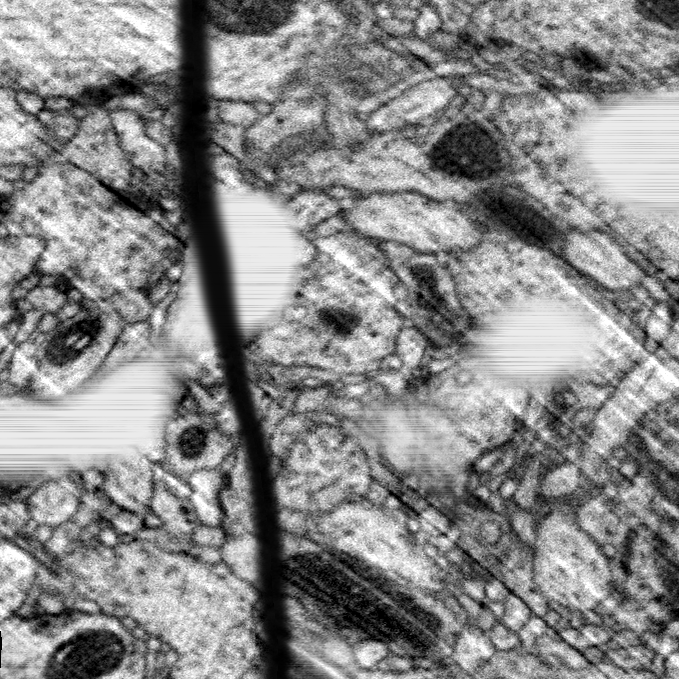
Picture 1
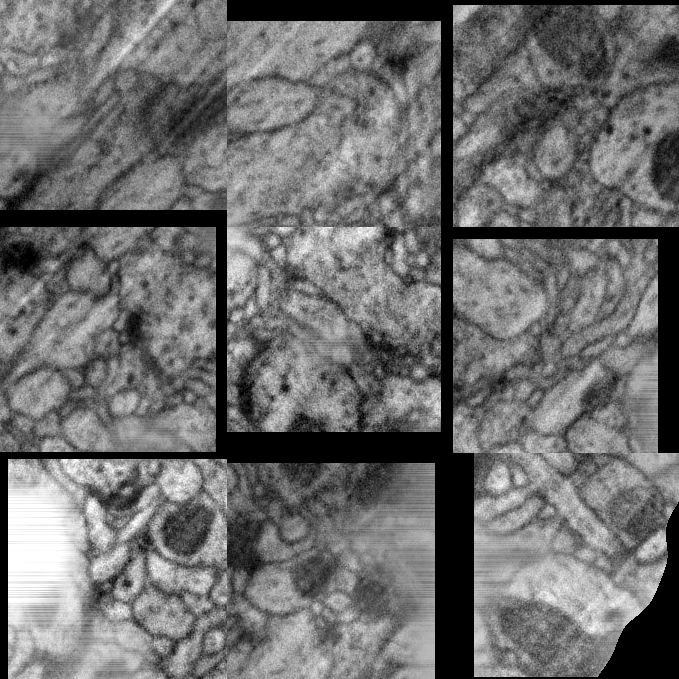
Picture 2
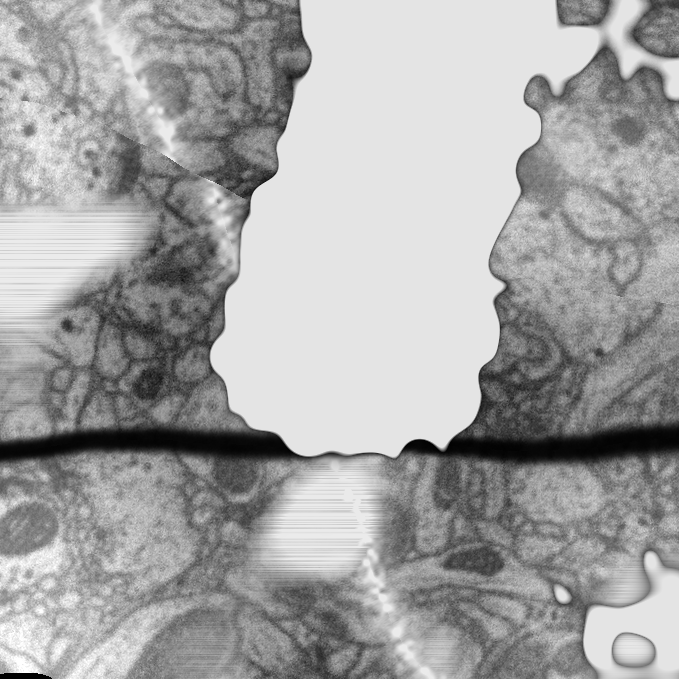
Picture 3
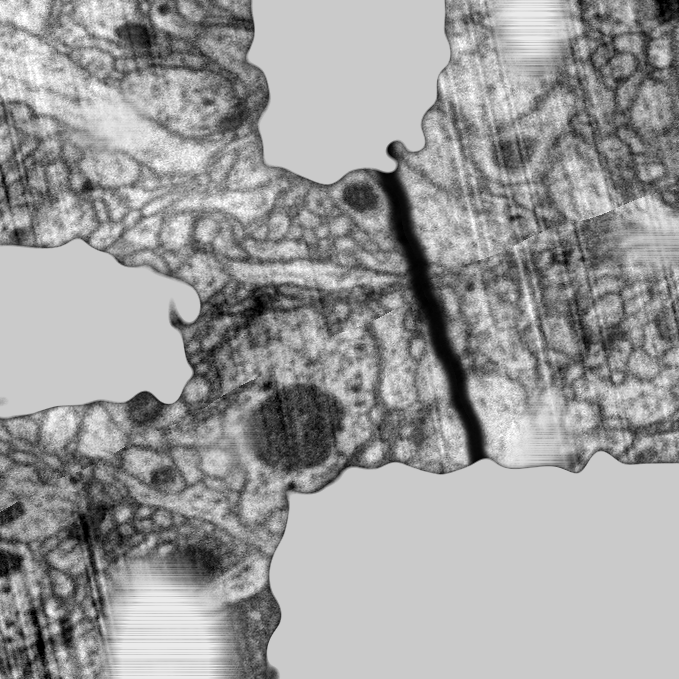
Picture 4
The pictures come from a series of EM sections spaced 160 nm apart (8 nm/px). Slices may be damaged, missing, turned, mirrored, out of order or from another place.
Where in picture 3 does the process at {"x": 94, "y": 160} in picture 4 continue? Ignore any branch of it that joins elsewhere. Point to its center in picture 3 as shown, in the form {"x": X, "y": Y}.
{"x": 200, "y": 157}

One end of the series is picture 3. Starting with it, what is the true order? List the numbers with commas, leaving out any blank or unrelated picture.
3, 1, 2, 4

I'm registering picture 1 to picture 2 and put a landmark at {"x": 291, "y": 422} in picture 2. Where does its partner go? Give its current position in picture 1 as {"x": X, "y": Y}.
{"x": 285, "y": 480}

